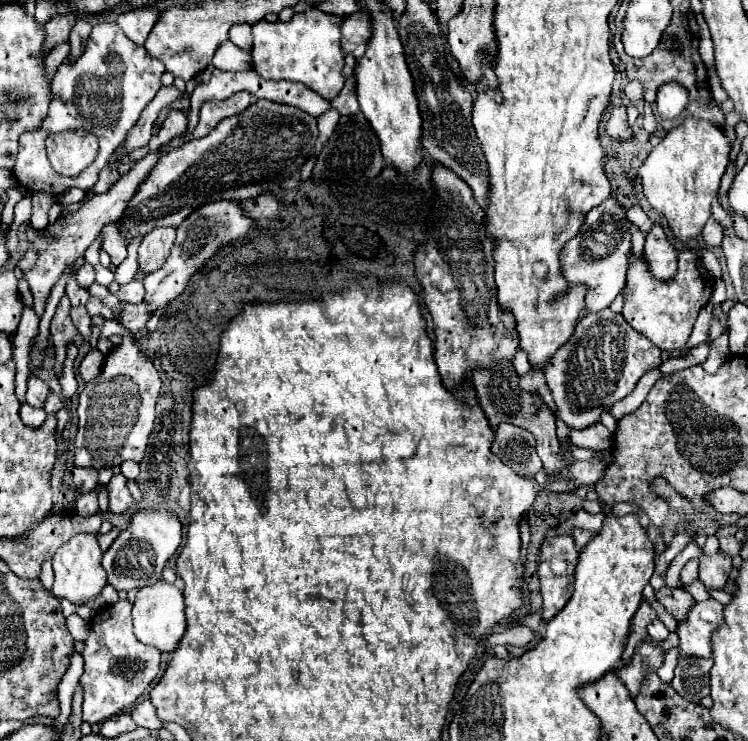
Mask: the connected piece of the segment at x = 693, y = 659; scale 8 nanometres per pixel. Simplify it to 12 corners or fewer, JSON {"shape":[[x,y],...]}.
{"shape":[[680,656],[670,686],[700,702],[710,694],[710,658]]}

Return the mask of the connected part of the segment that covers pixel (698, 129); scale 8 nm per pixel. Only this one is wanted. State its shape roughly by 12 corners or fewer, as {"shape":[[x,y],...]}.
{"shape":[[686,118],[640,166],[676,240],[700,238],[732,146]]}

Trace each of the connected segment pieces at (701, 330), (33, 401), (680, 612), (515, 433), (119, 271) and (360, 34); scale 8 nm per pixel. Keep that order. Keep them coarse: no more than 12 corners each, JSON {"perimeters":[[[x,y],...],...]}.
{"perimeters":[[[713,306],[700,310],[686,348],[670,352],[672,358],[706,341]],[[28,376],[26,402],[40,408],[48,396],[48,384]],[[664,586],[656,600],[676,618],[684,620],[694,598],[682,588]],[[500,424],[492,452],[516,474],[532,478],[542,468],[534,436]],[[144,236],[128,244],[126,260],[114,272],[116,282],[134,280],[138,270],[138,246]],[[368,8],[344,18],[344,54],[360,60],[372,38]]]}

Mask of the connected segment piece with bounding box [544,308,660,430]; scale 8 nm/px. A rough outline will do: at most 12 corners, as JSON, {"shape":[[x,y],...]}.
{"shape":[[622,314],[580,318],[544,368],[582,430],[660,366]]}

